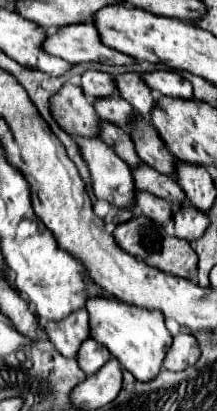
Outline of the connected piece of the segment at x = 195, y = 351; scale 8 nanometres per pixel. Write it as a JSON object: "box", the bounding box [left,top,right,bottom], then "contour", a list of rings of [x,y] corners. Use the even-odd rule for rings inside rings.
{"box":[165,333,201,371],"contour":[[[179,333],[173,337],[173,345],[165,357],[165,369],[169,371],[183,371],[195,365],[201,357],[201,347],[191,333]]]}

